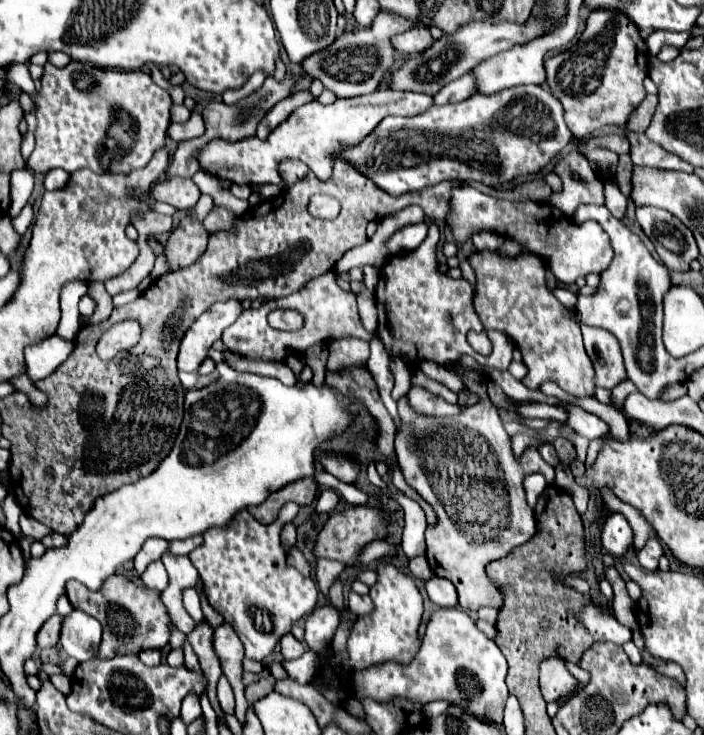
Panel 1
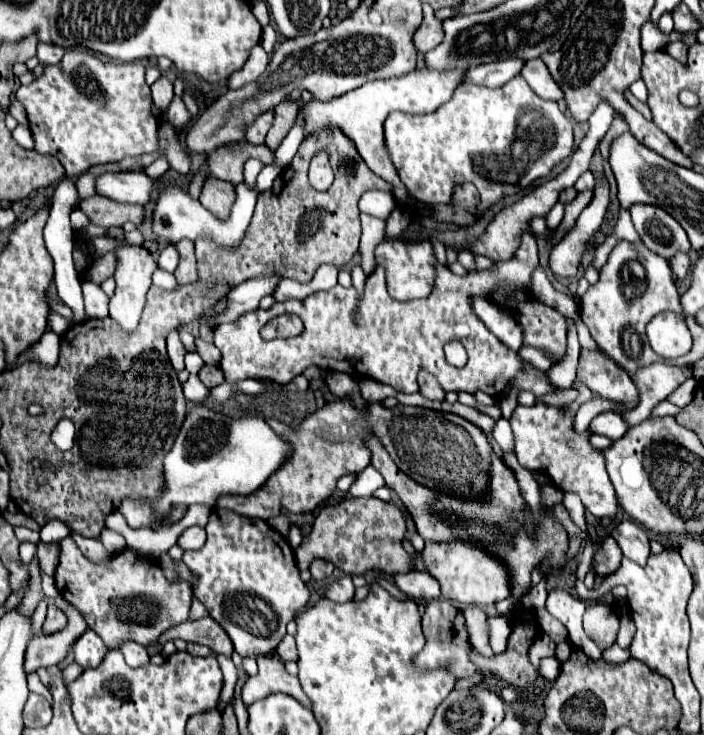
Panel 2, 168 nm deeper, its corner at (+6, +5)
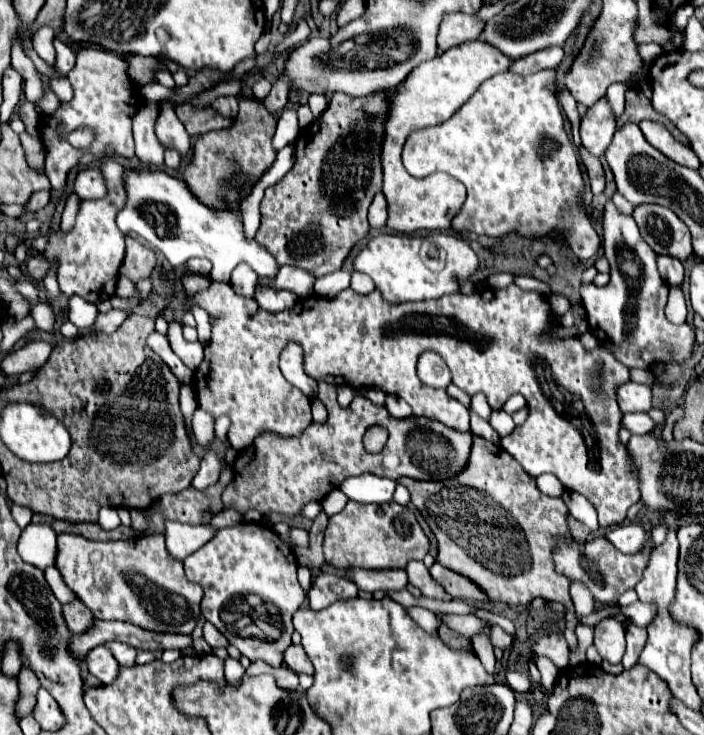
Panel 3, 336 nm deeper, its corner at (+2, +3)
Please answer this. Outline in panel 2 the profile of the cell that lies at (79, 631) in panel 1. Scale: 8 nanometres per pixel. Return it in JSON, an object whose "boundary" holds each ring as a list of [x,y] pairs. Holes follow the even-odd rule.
{"boundary":[[[88,629],[76,643],[74,643],[74,659],[78,665],[82,665],[84,669],[94,669],[100,667],[100,663],[106,657],[108,647],[104,645],[104,641],[92,631]]]}

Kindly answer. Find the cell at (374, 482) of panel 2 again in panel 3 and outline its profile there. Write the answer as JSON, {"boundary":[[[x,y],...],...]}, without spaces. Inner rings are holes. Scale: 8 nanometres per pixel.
{"boundary":[[[354,475],[346,479],[340,489],[358,503],[386,503],[392,501],[392,493],[396,489],[396,481],[382,479],[378,475]]]}

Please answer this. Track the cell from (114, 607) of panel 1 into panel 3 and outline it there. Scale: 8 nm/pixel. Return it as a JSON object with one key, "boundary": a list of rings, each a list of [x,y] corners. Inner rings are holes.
{"boundary":[[[58,535],[56,567],[64,583],[96,619],[128,621],[158,633],[192,633],[196,627],[202,587],[186,579],[182,561],[166,553],[162,535],[106,543],[78,535]]]}

